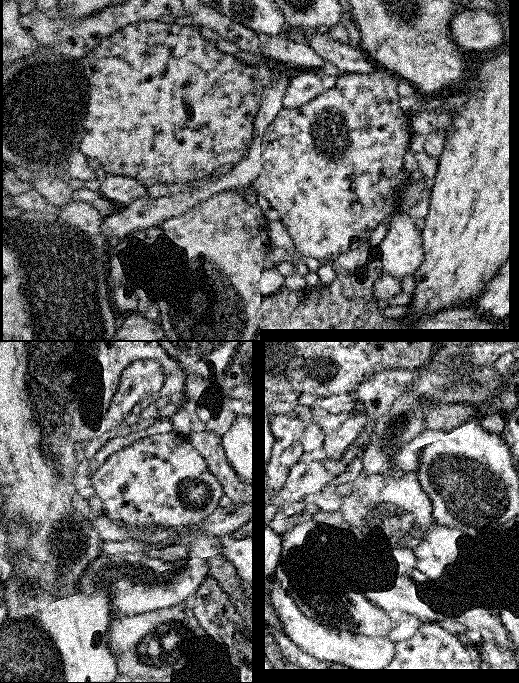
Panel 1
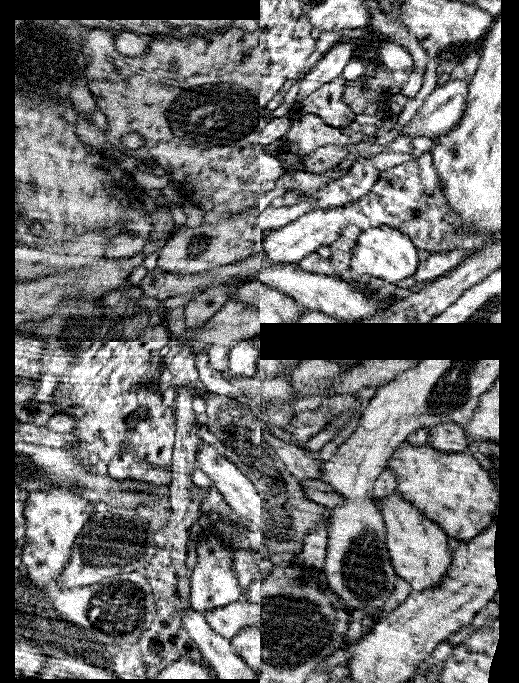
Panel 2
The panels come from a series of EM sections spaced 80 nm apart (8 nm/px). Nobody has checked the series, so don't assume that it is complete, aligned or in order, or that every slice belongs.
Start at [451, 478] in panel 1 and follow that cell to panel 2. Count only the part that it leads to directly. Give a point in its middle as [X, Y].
[420, 552]

